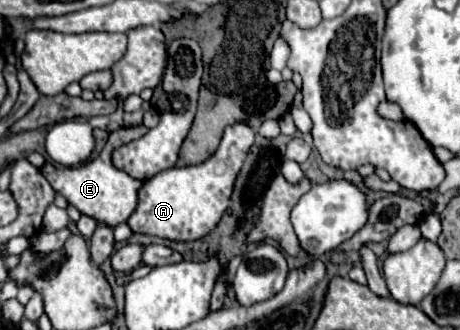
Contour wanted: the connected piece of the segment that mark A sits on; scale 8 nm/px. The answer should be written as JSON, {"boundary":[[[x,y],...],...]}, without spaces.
{"boundary":[[[247,123],[229,125],[223,133],[219,149],[205,163],[173,167],[147,179],[139,193],[139,205],[127,221],[129,227],[135,233],[155,235],[169,241],[197,241],[209,235],[229,207],[235,179],[253,141],[255,133]]]}

